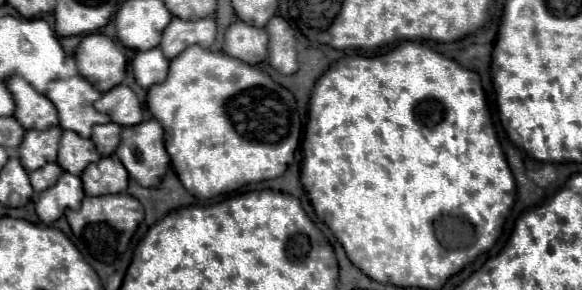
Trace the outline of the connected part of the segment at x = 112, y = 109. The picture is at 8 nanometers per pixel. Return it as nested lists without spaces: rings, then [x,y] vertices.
[[[118,85],[110,93],[104,93],[98,101],[98,111],[110,115],[118,125],[138,125],[144,117],[138,97],[128,85]]]

